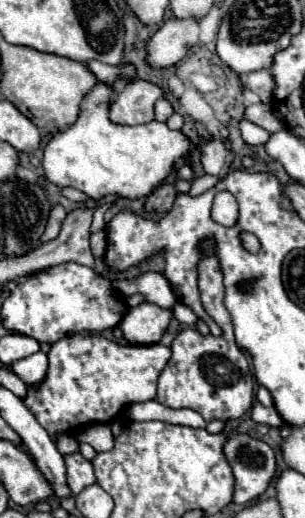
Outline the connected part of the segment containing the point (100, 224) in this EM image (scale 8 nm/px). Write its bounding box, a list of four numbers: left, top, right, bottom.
[91,203,113,231]

